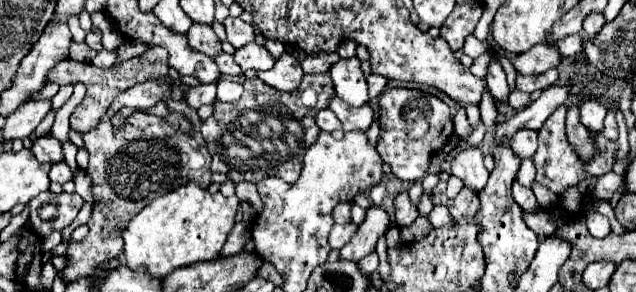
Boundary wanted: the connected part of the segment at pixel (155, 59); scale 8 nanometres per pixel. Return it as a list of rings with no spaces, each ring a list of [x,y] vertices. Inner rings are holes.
[[[160,46],[156,48],[148,48],[142,56],[136,56],[132,60],[114,64],[110,68],[98,68],[90,62],[74,62],[74,60],[64,60],[64,64],[56,64],[56,68],[52,68],[52,72],[48,72],[48,80],[58,84],[58,70],[68,70],[64,76],[64,84],[74,84],[74,82],[84,82],[86,84],[86,96],[82,100],[82,104],[72,112],[70,116],[70,126],[74,130],[78,130],[80,134],[88,132],[90,128],[94,128],[100,122],[100,116],[106,112],[106,108],[110,106],[110,102],[126,88],[132,88],[138,82],[150,80],[150,78],[164,78],[168,74],[168,52]]]

